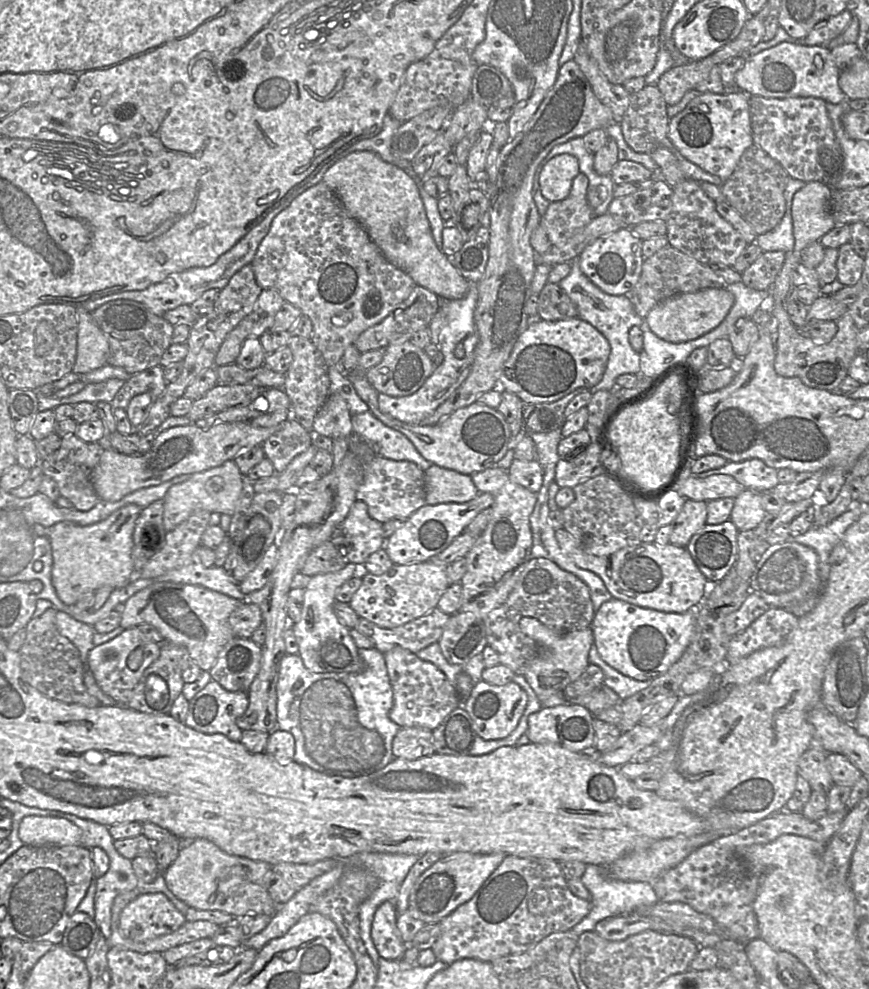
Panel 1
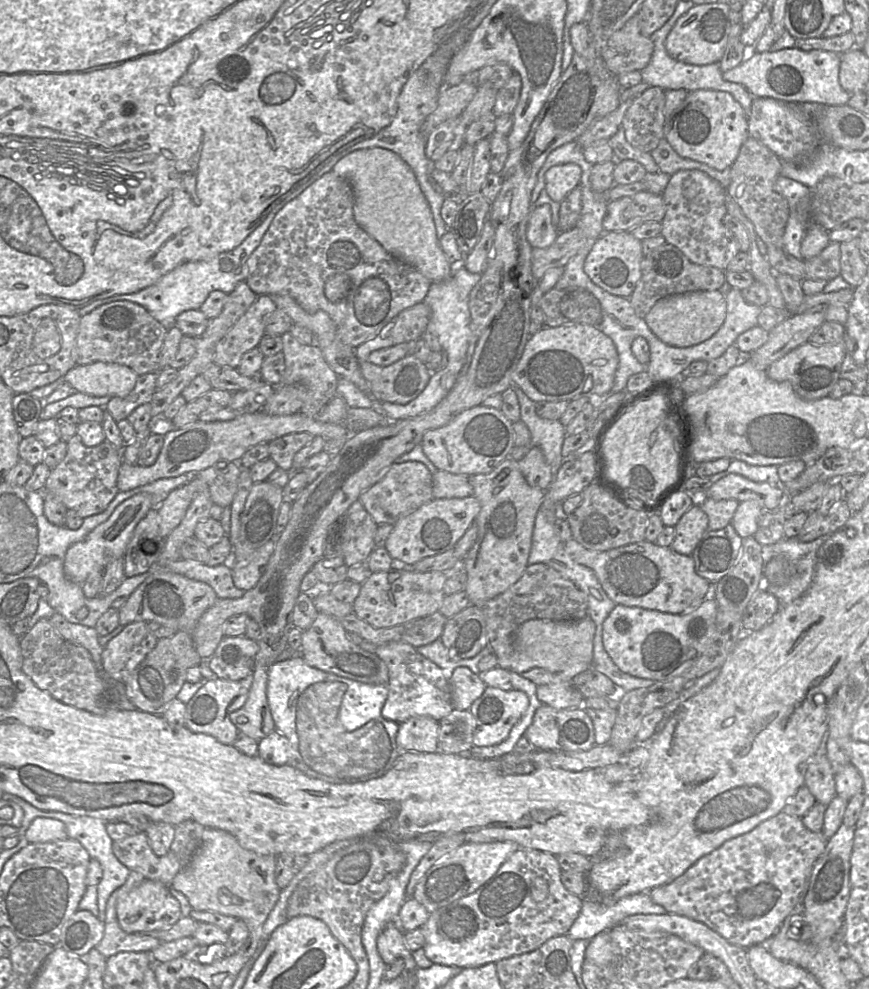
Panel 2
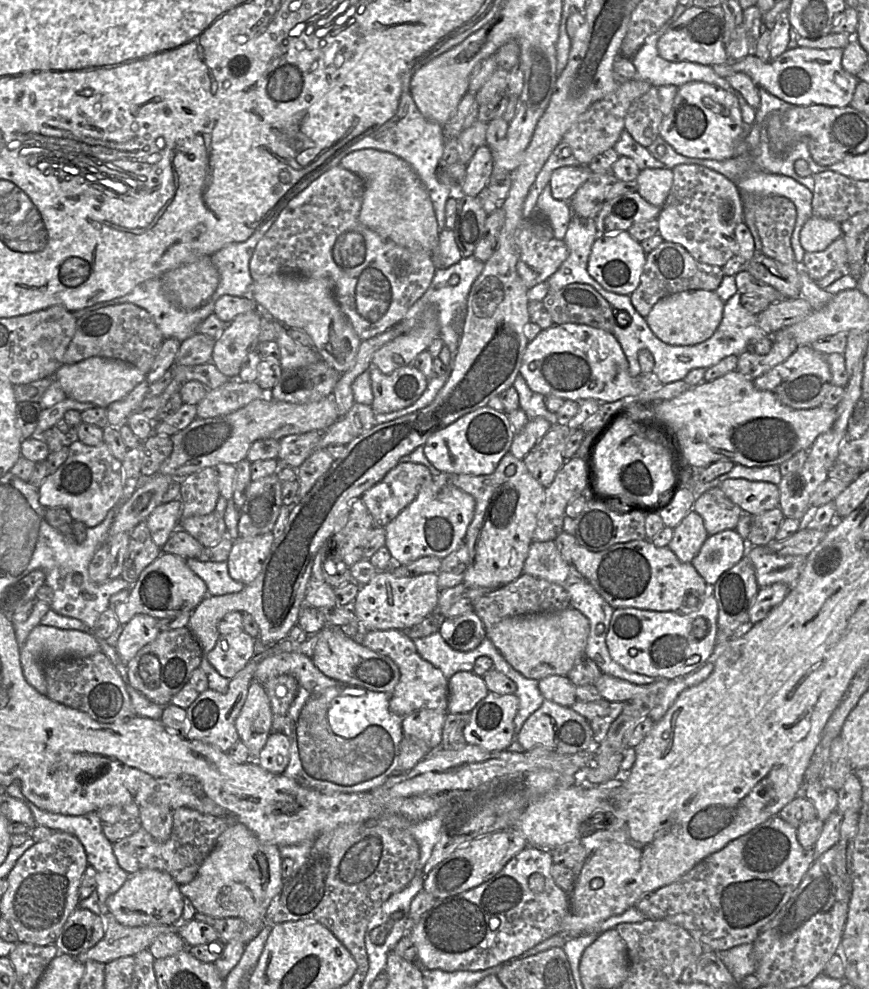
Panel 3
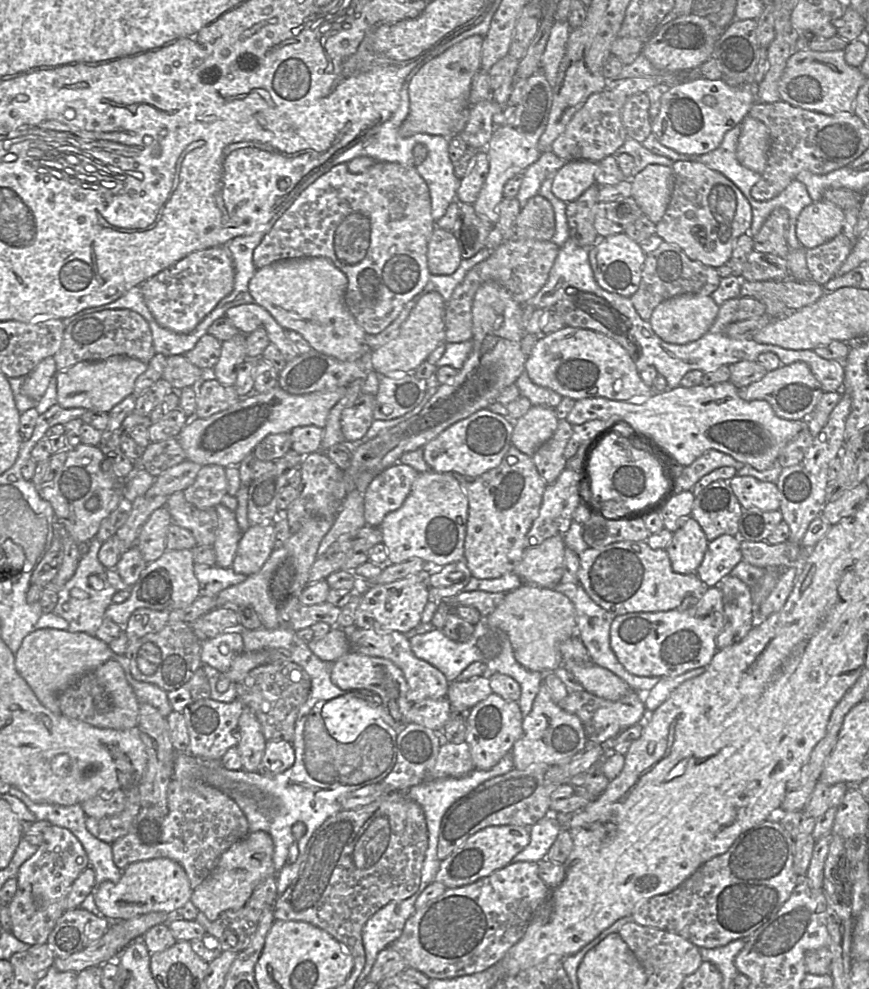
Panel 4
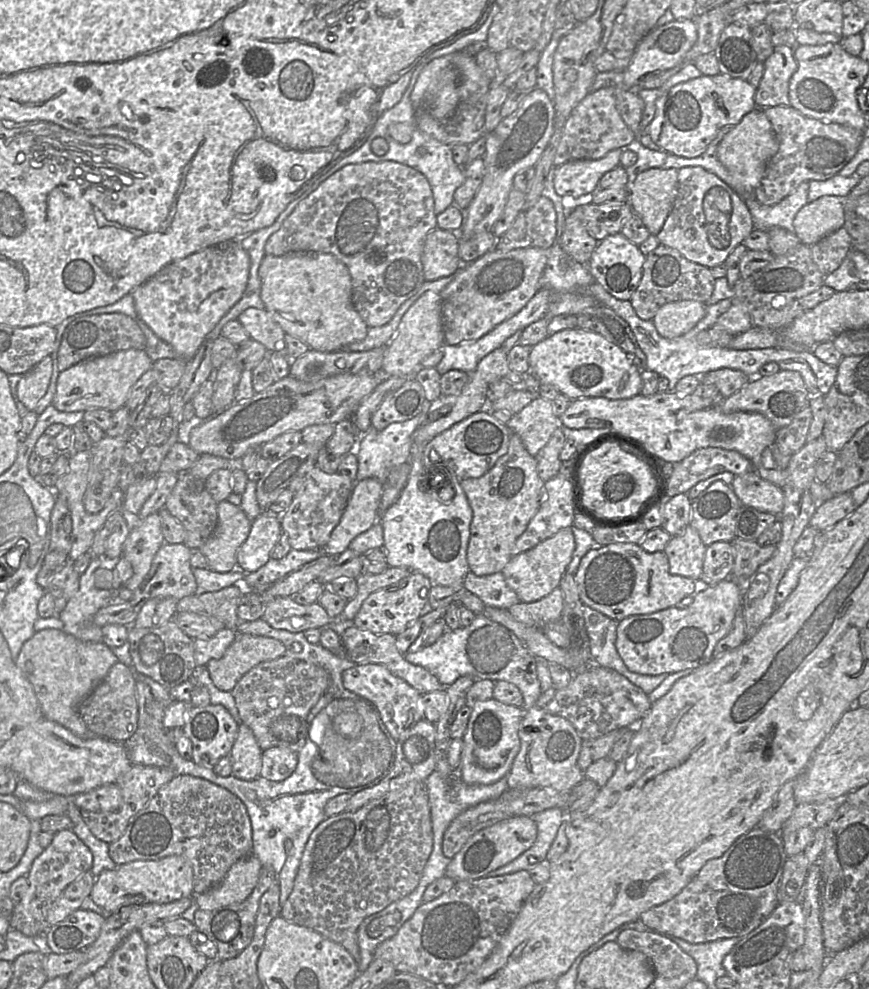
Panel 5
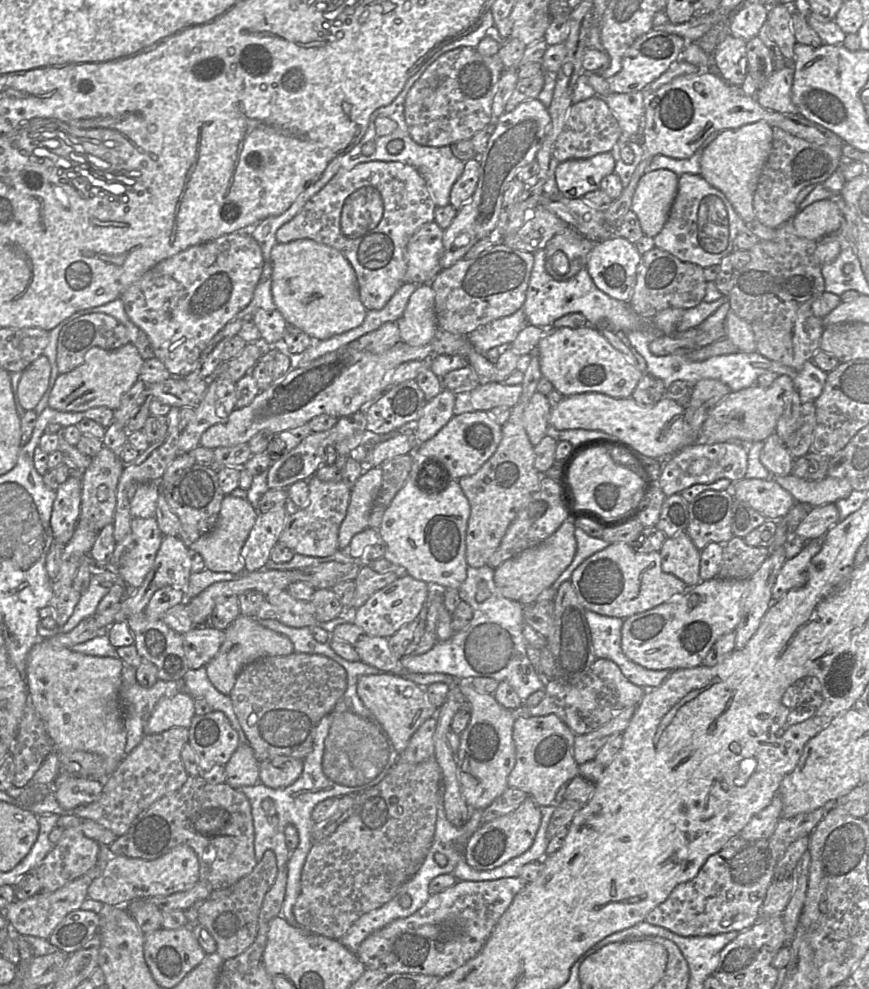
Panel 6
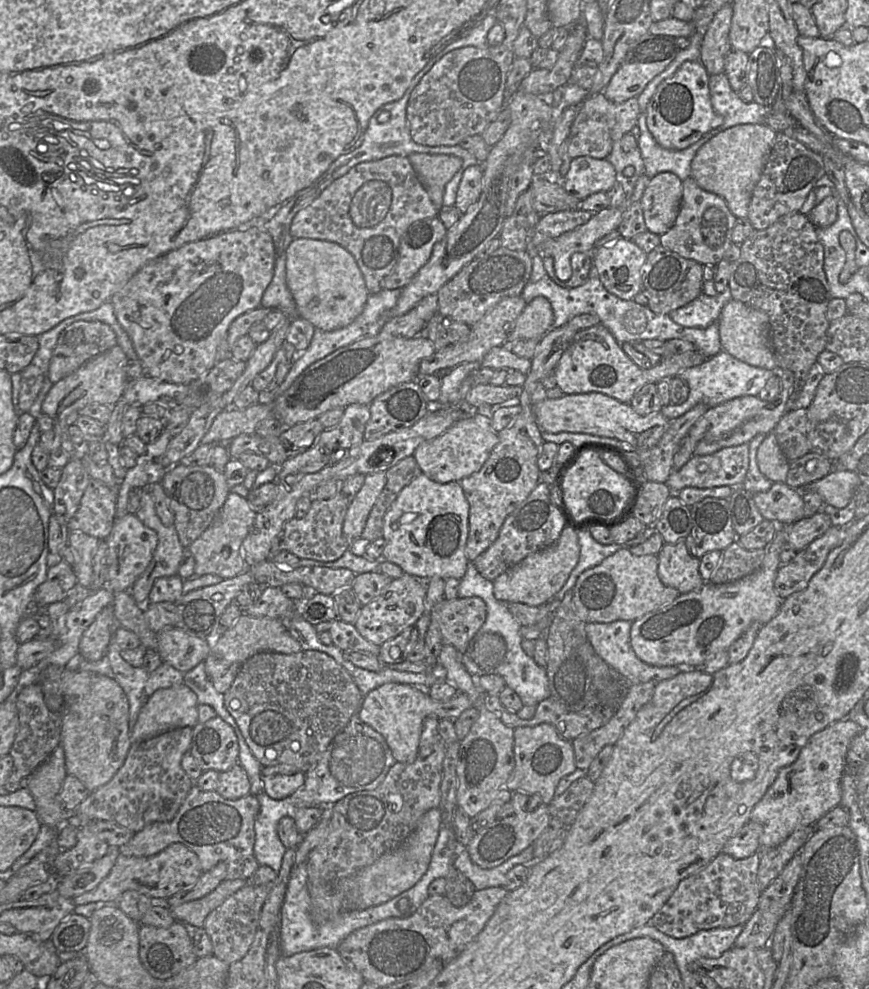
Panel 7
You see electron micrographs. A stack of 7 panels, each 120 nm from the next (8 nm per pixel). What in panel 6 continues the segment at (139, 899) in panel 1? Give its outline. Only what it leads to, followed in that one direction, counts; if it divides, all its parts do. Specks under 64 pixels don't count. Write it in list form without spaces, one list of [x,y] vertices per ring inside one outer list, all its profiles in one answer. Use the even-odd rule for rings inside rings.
[[[181,844],[154,860],[125,856],[110,856],[98,876],[91,879],[88,898],[106,907],[124,906],[132,900],[168,896],[192,887],[199,881],[199,862],[194,850]]]

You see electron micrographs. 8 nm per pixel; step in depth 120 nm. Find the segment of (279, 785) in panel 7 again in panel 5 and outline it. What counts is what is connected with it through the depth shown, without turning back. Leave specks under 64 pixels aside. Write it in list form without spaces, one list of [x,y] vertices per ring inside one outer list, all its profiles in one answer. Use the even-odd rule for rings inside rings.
[[[271,747],[262,751],[260,776],[270,781],[280,782],[295,771],[297,764],[296,752],[283,747]]]

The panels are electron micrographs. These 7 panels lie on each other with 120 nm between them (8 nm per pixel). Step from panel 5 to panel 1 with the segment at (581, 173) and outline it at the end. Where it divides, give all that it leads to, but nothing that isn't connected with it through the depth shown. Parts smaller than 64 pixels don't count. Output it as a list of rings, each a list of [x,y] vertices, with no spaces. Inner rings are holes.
[[[555,156],[544,165],[540,173],[539,185],[542,195],[550,203],[565,199],[579,173],[579,162],[575,156]]]

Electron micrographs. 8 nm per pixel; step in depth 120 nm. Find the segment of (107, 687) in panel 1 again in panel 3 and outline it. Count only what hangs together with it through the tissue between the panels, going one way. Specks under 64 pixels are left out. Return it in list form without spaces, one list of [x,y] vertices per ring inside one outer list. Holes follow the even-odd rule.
[[[136,614],[126,624],[118,638],[115,649],[126,665],[145,645],[156,639],[160,629],[157,619],[148,614]]]

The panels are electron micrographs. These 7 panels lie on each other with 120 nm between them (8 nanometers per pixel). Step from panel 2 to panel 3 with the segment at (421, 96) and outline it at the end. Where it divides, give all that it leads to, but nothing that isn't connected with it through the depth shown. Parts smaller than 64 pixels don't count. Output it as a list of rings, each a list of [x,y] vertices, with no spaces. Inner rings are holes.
[[[425,60],[416,63],[403,76],[402,93],[396,114],[384,123],[380,128],[369,134],[362,140],[353,144],[351,147],[340,151],[336,156],[329,160],[324,166],[324,172],[340,164],[341,160],[350,152],[361,149],[376,149],[392,153],[405,160],[417,173],[422,183],[425,185],[437,219],[440,230],[445,228],[445,207],[450,198],[451,188],[442,184],[436,176],[436,169],[443,154],[446,140],[444,139],[442,126],[437,122],[425,118],[416,106],[410,91],[410,83],[413,75],[424,66]]]

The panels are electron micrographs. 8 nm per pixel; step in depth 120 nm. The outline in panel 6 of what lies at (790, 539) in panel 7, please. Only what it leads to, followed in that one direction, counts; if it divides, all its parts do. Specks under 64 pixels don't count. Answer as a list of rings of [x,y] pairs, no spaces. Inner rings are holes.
[[[835,503],[811,508],[796,529],[796,535],[806,542],[823,539],[828,530],[840,522],[839,510]]]

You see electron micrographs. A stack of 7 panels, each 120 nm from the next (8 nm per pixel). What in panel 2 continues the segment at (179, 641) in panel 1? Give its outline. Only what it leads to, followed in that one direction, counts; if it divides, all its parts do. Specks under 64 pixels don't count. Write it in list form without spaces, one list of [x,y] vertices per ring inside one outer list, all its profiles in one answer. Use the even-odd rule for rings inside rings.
[[[157,562],[152,565],[148,573],[149,576],[118,609],[120,625],[126,626],[135,621],[155,621],[191,634],[201,615],[218,599],[210,585],[173,573],[164,566],[157,565]]]

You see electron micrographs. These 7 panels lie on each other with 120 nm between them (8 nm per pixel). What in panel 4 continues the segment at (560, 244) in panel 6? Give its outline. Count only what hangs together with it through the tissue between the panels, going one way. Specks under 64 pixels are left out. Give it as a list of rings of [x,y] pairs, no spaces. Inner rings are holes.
[[[594,183],[579,198],[567,203],[570,238],[581,247],[591,248],[600,239],[594,228],[600,188],[601,186]]]

